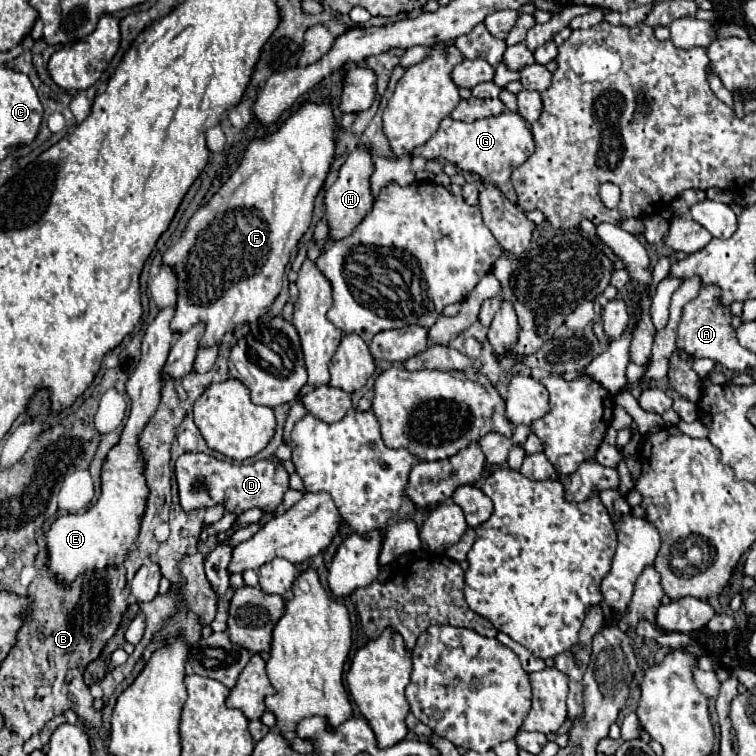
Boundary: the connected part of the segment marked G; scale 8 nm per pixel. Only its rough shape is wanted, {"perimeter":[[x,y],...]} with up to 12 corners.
{"perimeter":[[519,113],[445,117],[413,151],[445,159],[517,203],[511,171],[535,151]]}

